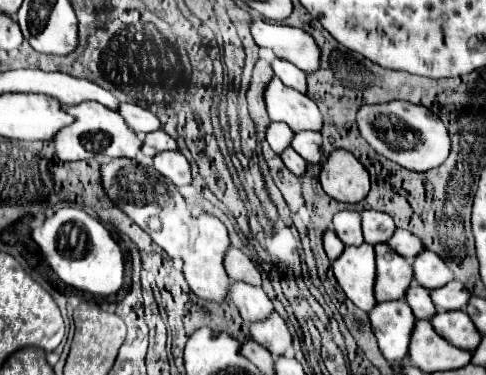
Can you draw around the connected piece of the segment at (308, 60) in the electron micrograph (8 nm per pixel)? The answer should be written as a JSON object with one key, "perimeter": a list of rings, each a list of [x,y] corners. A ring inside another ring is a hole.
{"perimeter":[[[255,18],[249,28],[257,46],[269,48],[279,58],[287,58],[305,74],[317,70],[319,46],[301,28],[291,28],[279,22],[265,22],[261,18]]]}

